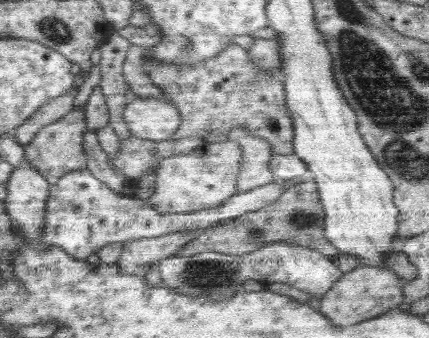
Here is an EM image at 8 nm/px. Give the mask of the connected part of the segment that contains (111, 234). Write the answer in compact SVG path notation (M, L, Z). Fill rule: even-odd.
M85 167L64 173L55 185L50 186L44 225L42 225L44 227L42 242L46 248L51 246L63 248L70 257L85 260L104 245L115 242L125 244L128 241L154 238L183 230L195 230L199 227L204 230L224 220L263 209L277 201L286 190L282 182L273 180L251 191L238 193L214 208L189 213L161 213L155 211L148 204L147 199L123 194L119 186L104 184Z

